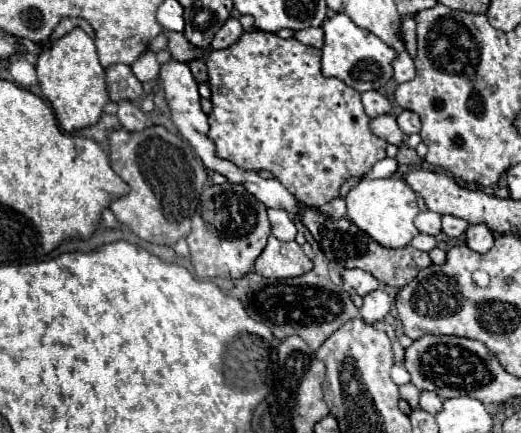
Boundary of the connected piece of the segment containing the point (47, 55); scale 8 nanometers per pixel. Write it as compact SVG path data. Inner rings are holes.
M74 27L38 55L36 73L44 97L52 103L58 125L68 133L94 125L100 119L104 105L110 103L104 83L104 67L98 61L94 41L80 27Z

